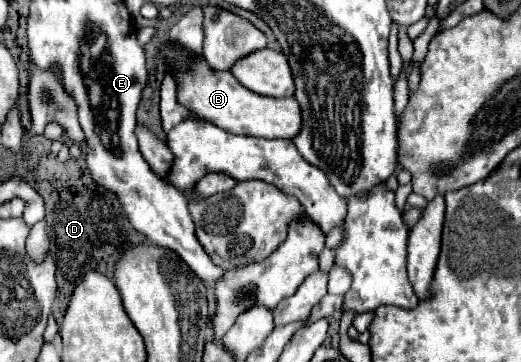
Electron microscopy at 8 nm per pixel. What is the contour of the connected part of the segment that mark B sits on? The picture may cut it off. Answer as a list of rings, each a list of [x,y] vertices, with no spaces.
[[[164,42],[162,46],[166,56],[166,66],[174,72],[178,80],[178,100],[186,104],[198,116],[212,120],[226,132],[244,134],[244,136],[260,136],[260,138],[286,138],[292,140],[298,136],[302,128],[302,110],[298,108],[298,100],[294,98],[266,98],[244,88],[230,72],[214,72],[204,58],[194,60],[174,48],[172,42]]]

